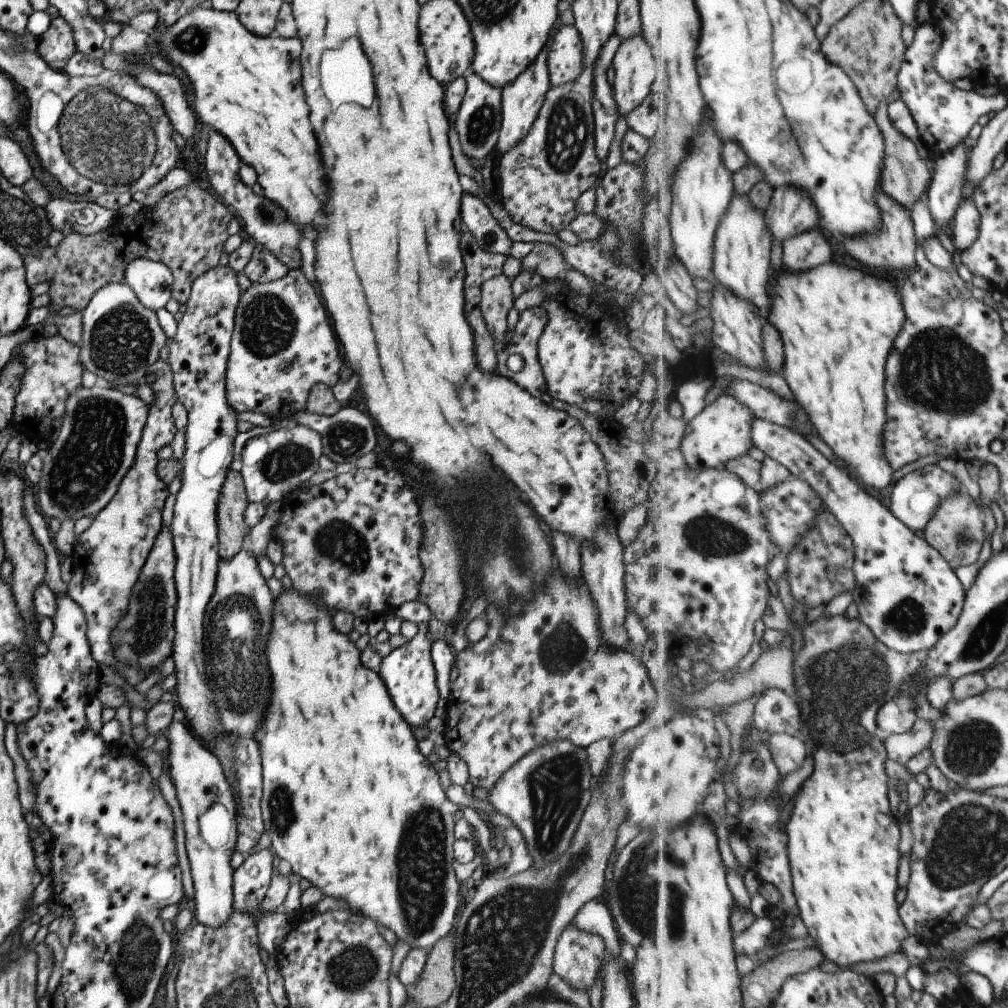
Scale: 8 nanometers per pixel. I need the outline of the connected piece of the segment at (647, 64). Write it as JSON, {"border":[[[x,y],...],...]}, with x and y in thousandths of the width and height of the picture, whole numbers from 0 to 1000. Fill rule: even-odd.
{"border":[[[634,33],[618,39],[609,52],[606,63],[609,69],[607,96],[614,114],[619,117],[640,97],[645,90],[645,83],[652,76],[652,62],[647,57],[644,45]]]}

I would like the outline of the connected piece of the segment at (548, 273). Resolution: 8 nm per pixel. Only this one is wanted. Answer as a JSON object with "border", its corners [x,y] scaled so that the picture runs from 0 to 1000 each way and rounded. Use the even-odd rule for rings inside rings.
{"border":[[[531,239],[526,250],[517,257],[517,262],[517,269],[527,269],[541,279],[547,279],[559,275],[563,260],[551,244]]]}

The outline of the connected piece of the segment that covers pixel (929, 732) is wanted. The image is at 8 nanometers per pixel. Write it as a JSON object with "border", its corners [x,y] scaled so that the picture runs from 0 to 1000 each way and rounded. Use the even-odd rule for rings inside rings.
{"border":[[[911,713],[904,726],[877,729],[882,755],[899,760],[905,752],[923,742],[927,728],[925,715]]]}

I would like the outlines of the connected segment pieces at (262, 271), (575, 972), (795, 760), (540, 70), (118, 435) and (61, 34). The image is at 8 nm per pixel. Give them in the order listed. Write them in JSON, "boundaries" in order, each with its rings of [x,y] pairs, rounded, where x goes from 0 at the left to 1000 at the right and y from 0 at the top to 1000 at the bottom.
{"boundaries":[[[[251,241],[251,250],[240,270],[250,281],[266,281],[281,276],[287,267],[268,248]]],[[[565,915],[553,930],[548,948],[548,964],[563,973],[566,980],[582,982],[592,970],[599,948],[598,932],[587,925],[575,924]]],[[[767,727],[761,733],[769,756],[774,760],[775,768],[785,768],[797,760],[801,754],[803,742],[797,731],[783,727]]],[[[550,24],[547,27],[544,39],[540,44],[540,47],[536,50],[536,54],[529,59],[528,63],[524,63],[512,78],[509,78],[507,82],[501,83],[496,91],[496,110],[497,117],[495,122],[494,138],[491,143],[491,150],[495,153],[504,150],[505,147],[511,146],[512,143],[520,138],[521,132],[526,128],[528,121],[531,119],[536,105],[538,104],[541,92],[546,86],[544,78],[544,67],[542,64],[542,56],[544,53],[545,45],[548,41],[550,32],[555,28]]],[[[78,383],[68,391],[63,397],[63,413],[60,417],[58,433],[49,440],[42,455],[41,471],[36,480],[39,509],[47,516],[54,512],[60,518],[94,512],[112,494],[119,476],[131,461],[146,408],[147,403],[134,392],[114,386]]],[[[61,15],[50,19],[48,28],[38,37],[36,54],[50,68],[61,71],[75,51],[70,27]]]]}

